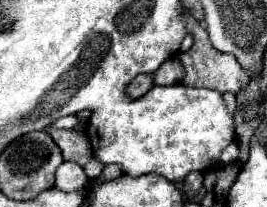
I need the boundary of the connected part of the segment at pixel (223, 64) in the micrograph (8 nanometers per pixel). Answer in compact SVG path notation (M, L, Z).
M200 26L190 30L194 44L188 52L180 54L180 60L186 68L182 84L186 86L204 86L218 92L238 92L248 84L248 74L236 62L232 54L212 52L208 32Z

